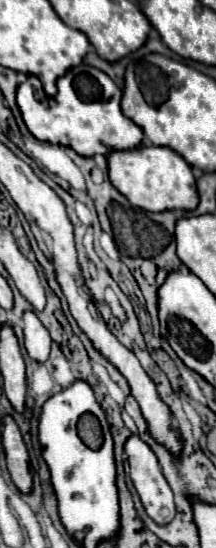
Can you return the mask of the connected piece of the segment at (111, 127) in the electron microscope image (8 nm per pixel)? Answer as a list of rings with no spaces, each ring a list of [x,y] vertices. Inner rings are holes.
[[[78,65],[58,79],[56,97],[46,97],[40,79],[36,75],[30,75],[24,83],[20,83],[16,103],[28,131],[36,139],[64,145],[74,149],[78,155],[92,157],[96,153],[108,155],[116,149],[134,149],[142,143],[144,133],[122,113],[120,97],[122,91],[106,73],[90,65]]]

